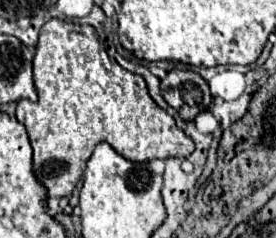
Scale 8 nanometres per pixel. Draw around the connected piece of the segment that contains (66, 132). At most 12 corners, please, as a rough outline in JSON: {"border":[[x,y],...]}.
{"border":[[44,23],[34,175],[70,197],[98,143],[138,163],[194,141],[90,25]]}

